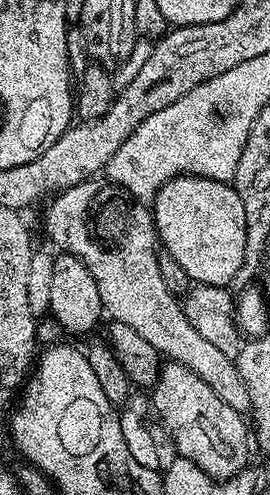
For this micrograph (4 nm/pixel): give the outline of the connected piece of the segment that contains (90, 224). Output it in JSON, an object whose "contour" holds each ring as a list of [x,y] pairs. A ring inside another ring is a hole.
{"contour":[[[100,178],[86,179],[51,197],[52,205],[44,216],[45,234],[60,247],[61,253],[78,257],[88,267],[90,274],[94,274],[105,313],[109,317],[112,315],[111,319],[115,323],[130,326],[130,330],[134,330],[141,338],[146,338],[146,342],[150,342],[150,346],[154,346],[154,350],[158,350],[161,357],[167,358],[171,363],[194,370],[194,374],[198,374],[198,378],[202,378],[202,382],[206,382],[206,386],[210,386],[210,390],[214,390],[214,394],[218,394],[218,398],[222,398],[222,402],[226,402],[226,406],[230,406],[235,412],[251,413],[250,392],[246,390],[239,363],[226,358],[226,354],[219,352],[207,338],[198,334],[198,330],[194,330],[194,326],[190,326],[190,318],[186,318],[183,303],[167,290],[162,280],[156,223],[152,220],[149,205],[136,201],[125,188],[120,188],[107,179],[96,179]]]}

